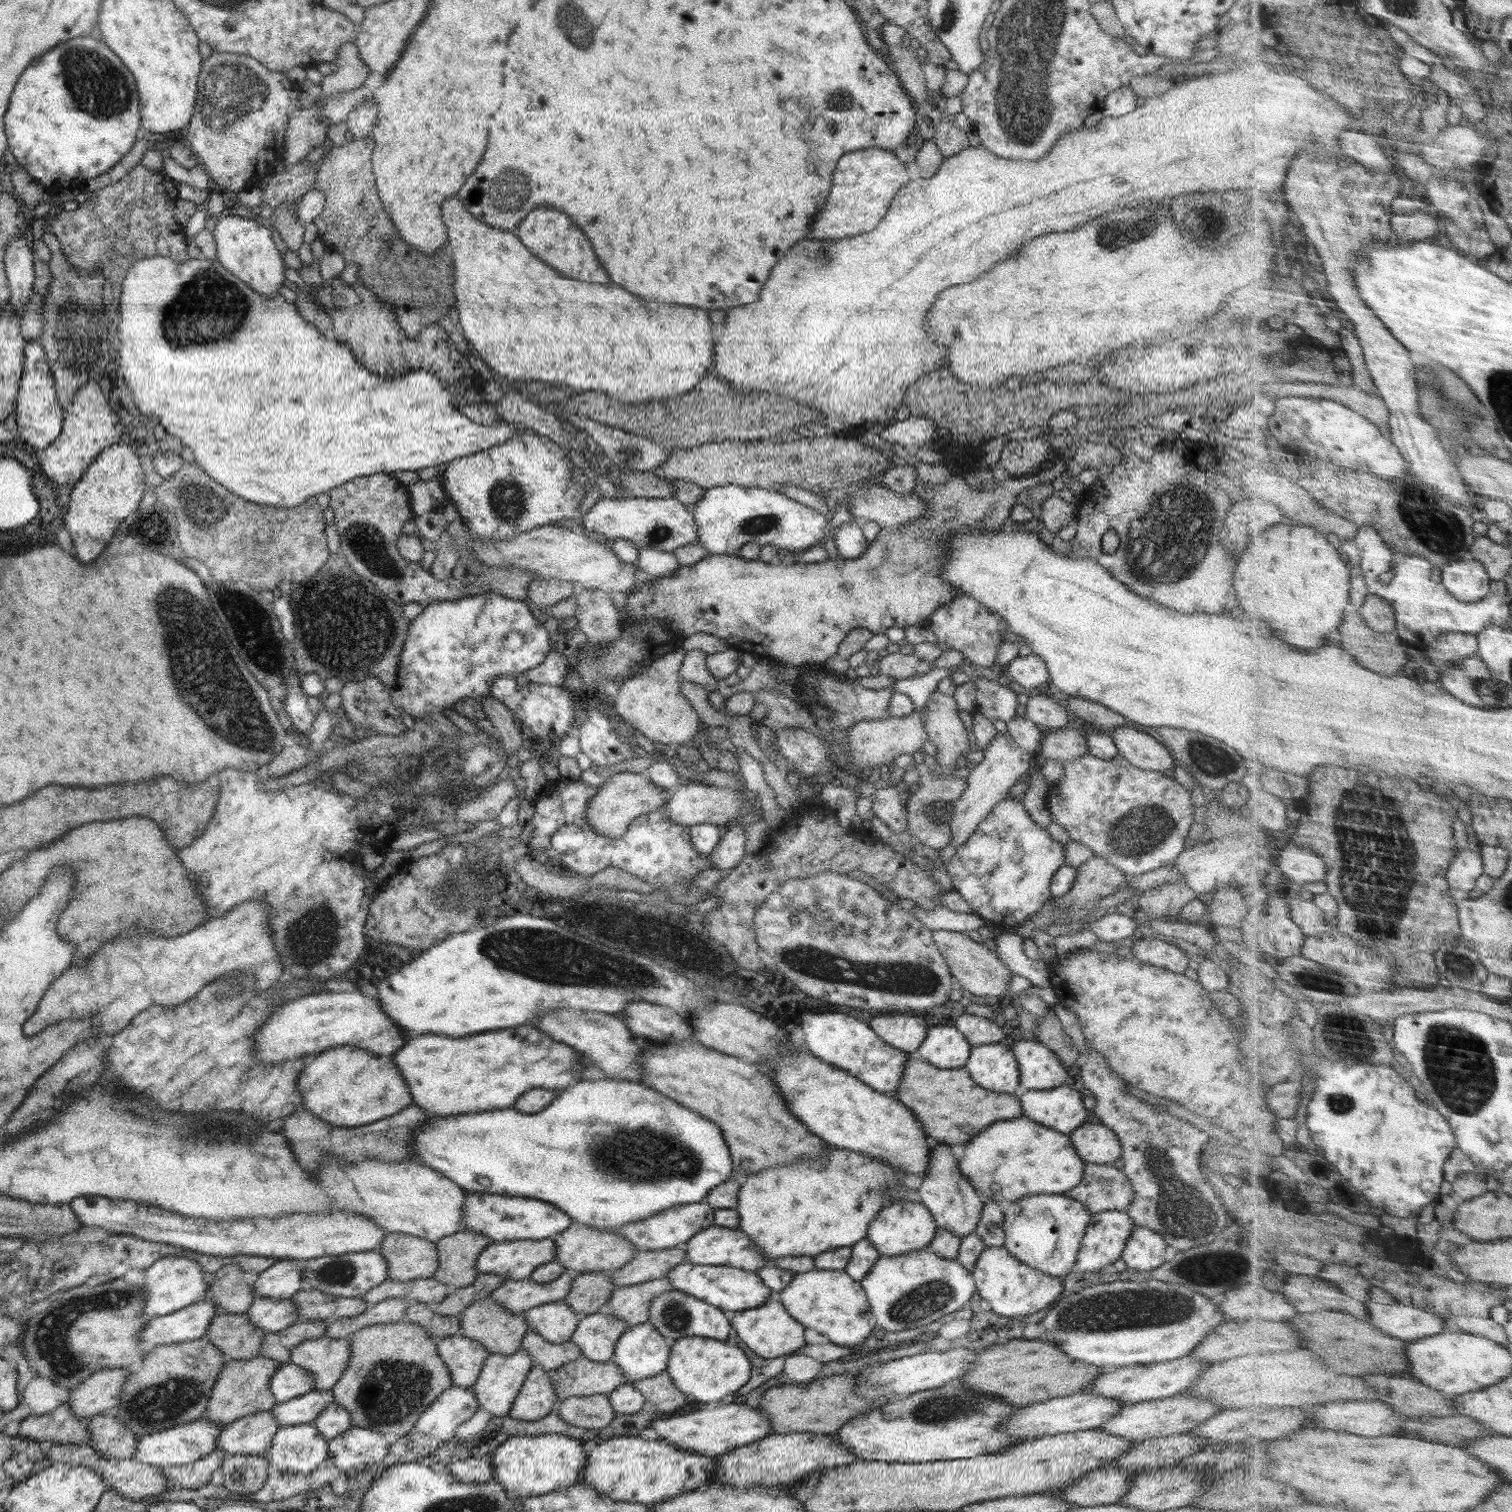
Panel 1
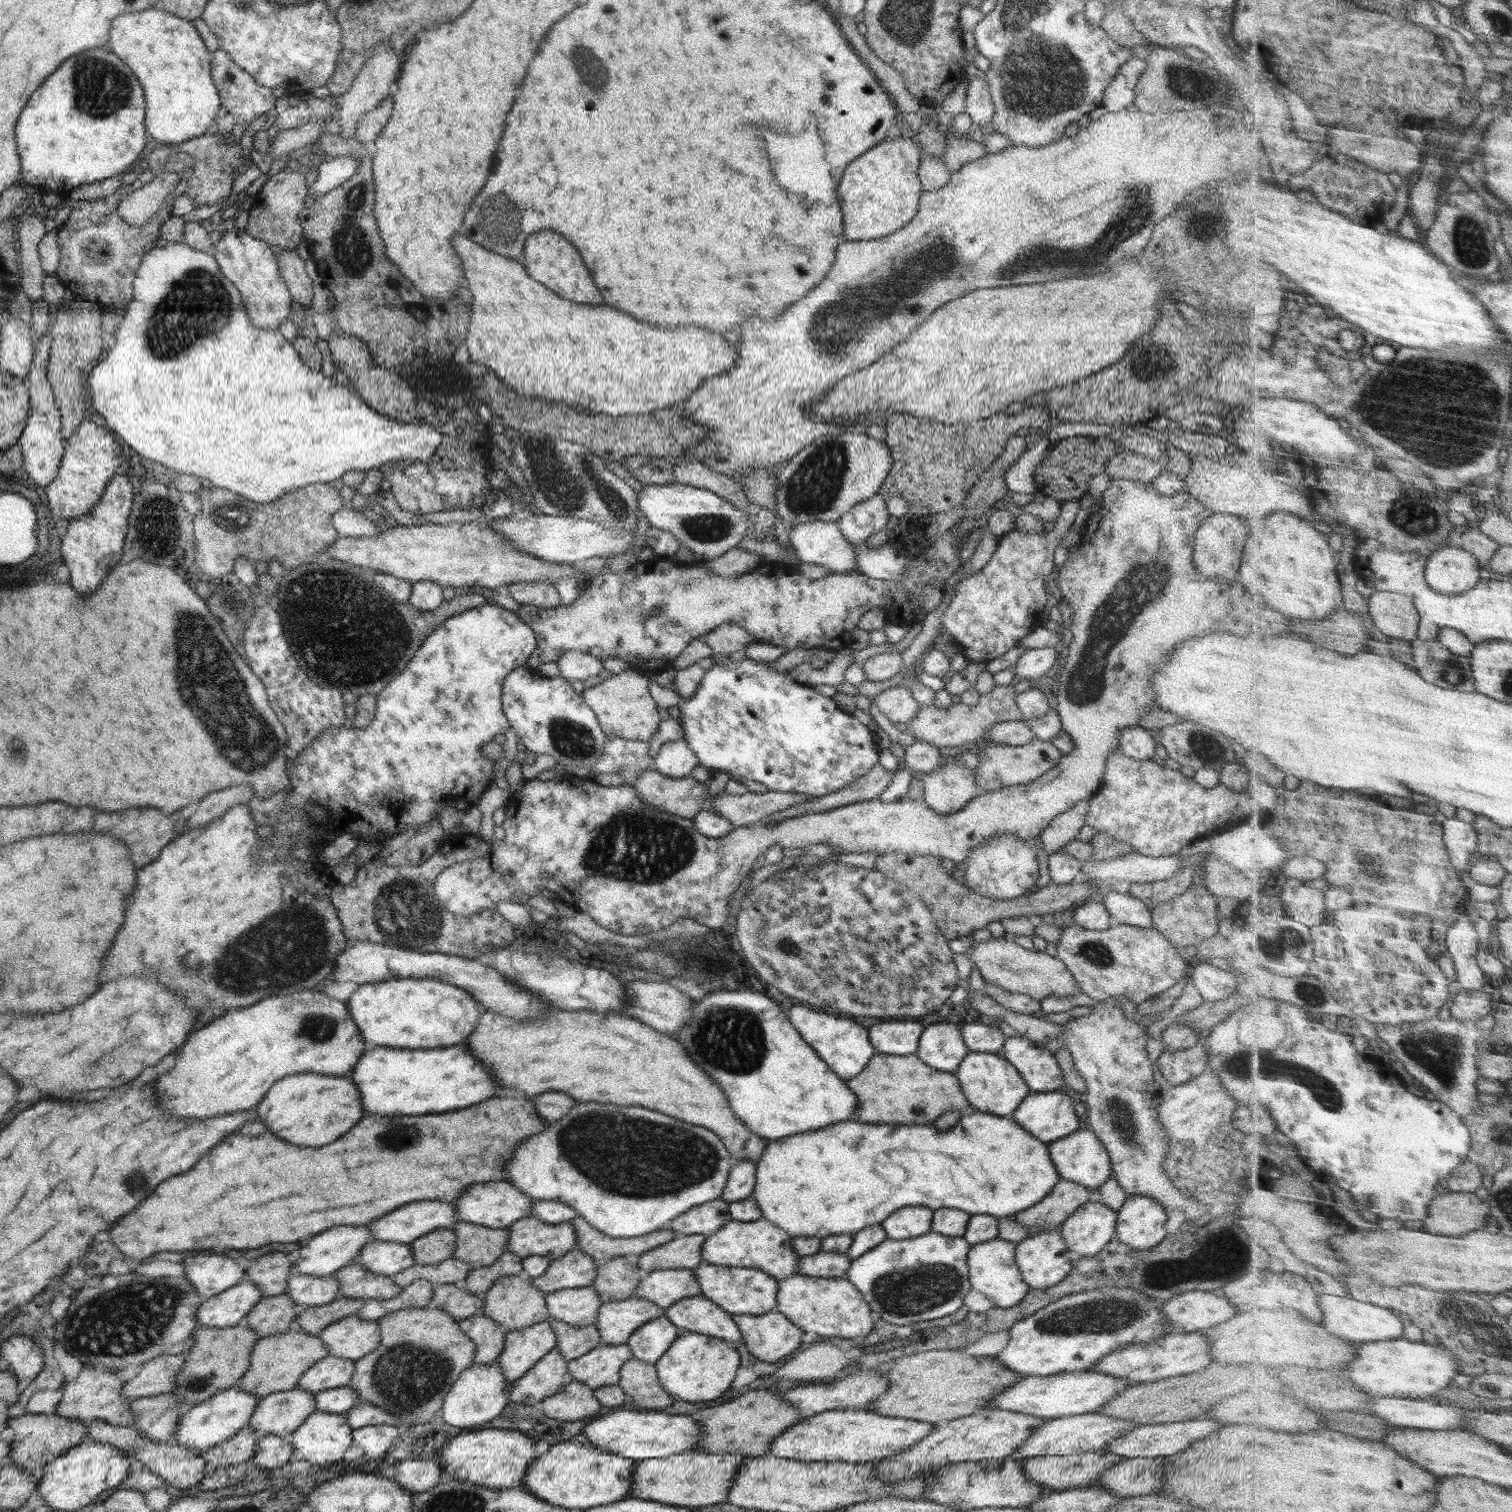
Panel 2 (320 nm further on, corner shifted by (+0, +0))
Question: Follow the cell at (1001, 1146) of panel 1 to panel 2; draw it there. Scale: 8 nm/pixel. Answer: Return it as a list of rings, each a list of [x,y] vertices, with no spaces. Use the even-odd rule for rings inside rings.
[[[964,1109],[961,1112],[961,1118],[956,1126],[952,1126],[946,1132],[938,1132],[934,1126],[896,1126],[896,1123],[868,1123],[864,1124],[857,1121],[848,1121],[834,1123],[826,1128],[806,1131],[803,1133],[793,1134],[789,1137],[780,1137],[774,1141],[769,1141],[760,1157],[755,1164],[756,1184],[752,1197],[758,1203],[762,1216],[779,1226],[784,1232],[787,1232],[792,1238],[794,1237],[818,1237],[823,1239],[828,1235],[837,1234],[854,1234],[870,1225],[881,1224],[886,1217],[890,1216],[895,1210],[905,1206],[923,1206],[933,1211],[940,1208],[958,1209],[971,1215],[990,1215],[1001,1219],[1002,1217],[1012,1217],[1020,1211],[1026,1210],[1040,1202],[1061,1179],[1057,1174],[1052,1162],[1048,1143],[1040,1142],[1034,1138],[1024,1127],[1020,1126],[1014,1120],[1007,1120],[1004,1117],[998,1117],[990,1113],[983,1113],[975,1109]]]

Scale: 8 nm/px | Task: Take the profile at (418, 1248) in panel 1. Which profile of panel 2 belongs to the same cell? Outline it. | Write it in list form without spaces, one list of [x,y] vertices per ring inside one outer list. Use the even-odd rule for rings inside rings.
[[[438,1228],[412,1241],[410,1246],[416,1263],[439,1263],[453,1256],[456,1235],[452,1228]]]

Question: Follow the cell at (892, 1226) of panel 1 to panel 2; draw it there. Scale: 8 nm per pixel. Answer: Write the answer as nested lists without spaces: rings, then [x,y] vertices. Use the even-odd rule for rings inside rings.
[[[905,1206],[881,1222],[888,1239],[907,1239],[931,1231],[933,1210],[923,1206]]]

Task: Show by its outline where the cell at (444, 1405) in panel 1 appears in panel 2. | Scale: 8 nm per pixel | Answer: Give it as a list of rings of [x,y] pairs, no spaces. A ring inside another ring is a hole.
[[[497,1362],[487,1365],[472,1363],[460,1374],[458,1380],[452,1384],[450,1391],[444,1397],[440,1410],[444,1422],[458,1428],[470,1428],[470,1426],[490,1422],[510,1402],[509,1398],[504,1395],[506,1386],[506,1378]]]

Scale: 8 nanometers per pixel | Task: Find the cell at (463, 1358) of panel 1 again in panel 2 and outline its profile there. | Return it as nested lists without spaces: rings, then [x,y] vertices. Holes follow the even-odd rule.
[[[479,1313],[460,1321],[458,1326],[474,1342],[476,1363],[487,1365],[497,1362],[504,1349],[507,1333],[498,1322]]]

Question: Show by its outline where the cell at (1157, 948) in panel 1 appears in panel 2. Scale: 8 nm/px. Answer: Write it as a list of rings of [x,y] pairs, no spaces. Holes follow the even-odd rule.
[[[1124,923],[1116,924],[1106,930],[1088,930],[1076,924],[1065,927],[1056,945],[1055,957],[1068,966],[1068,971],[1076,980],[1080,992],[1087,994],[1090,998],[1106,1001],[1112,1000],[1115,996],[1126,996],[1136,1005],[1148,999],[1159,999],[1168,988],[1184,977],[1188,977],[1191,967],[1189,961],[1180,956],[1179,948],[1154,927],[1137,927]]]

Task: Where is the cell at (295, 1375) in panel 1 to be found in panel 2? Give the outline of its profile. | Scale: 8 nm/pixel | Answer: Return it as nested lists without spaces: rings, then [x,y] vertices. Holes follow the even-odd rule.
[[[326,1356],[315,1362],[298,1381],[298,1388],[316,1394],[332,1388],[346,1387],[352,1379],[355,1361]]]

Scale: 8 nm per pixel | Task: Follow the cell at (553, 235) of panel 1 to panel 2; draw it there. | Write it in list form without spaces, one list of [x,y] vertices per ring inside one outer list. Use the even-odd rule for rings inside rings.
[[[542,230],[531,234],[525,242],[523,250],[523,265],[527,273],[546,288],[554,290],[560,298],[582,302],[582,304],[604,304],[596,284],[592,282],[588,270],[584,268],[581,254],[574,245],[561,234],[553,230]]]

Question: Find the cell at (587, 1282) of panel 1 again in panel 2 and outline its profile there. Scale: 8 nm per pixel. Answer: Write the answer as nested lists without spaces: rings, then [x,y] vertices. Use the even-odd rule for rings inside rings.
[[[614,1257],[597,1267],[592,1287],[603,1303],[627,1299],[637,1294],[641,1275],[634,1258]]]

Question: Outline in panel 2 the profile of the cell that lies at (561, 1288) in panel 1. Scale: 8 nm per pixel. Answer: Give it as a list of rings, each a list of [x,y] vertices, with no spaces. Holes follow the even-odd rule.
[[[576,1246],[564,1256],[549,1261],[548,1268],[530,1282],[543,1293],[555,1290],[592,1287],[597,1275],[597,1263]]]

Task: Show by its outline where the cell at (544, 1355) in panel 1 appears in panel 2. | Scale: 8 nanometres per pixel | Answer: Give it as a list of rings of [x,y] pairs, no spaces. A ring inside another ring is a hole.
[[[551,1316],[546,1320],[556,1334],[556,1350],[560,1356],[567,1361],[584,1356],[594,1348],[603,1345],[600,1333],[596,1326],[586,1326],[586,1328],[574,1328],[568,1326],[566,1322],[555,1320]]]

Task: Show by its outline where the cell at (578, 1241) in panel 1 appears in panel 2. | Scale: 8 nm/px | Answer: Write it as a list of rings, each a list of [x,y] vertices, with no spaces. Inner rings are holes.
[[[580,1215],[574,1217],[570,1224],[576,1231],[578,1247],[583,1253],[589,1254],[598,1267],[614,1257],[627,1256],[635,1259],[643,1252],[666,1244],[677,1236],[673,1230],[666,1228],[639,1237],[609,1237],[600,1230],[596,1230],[596,1227]]]

